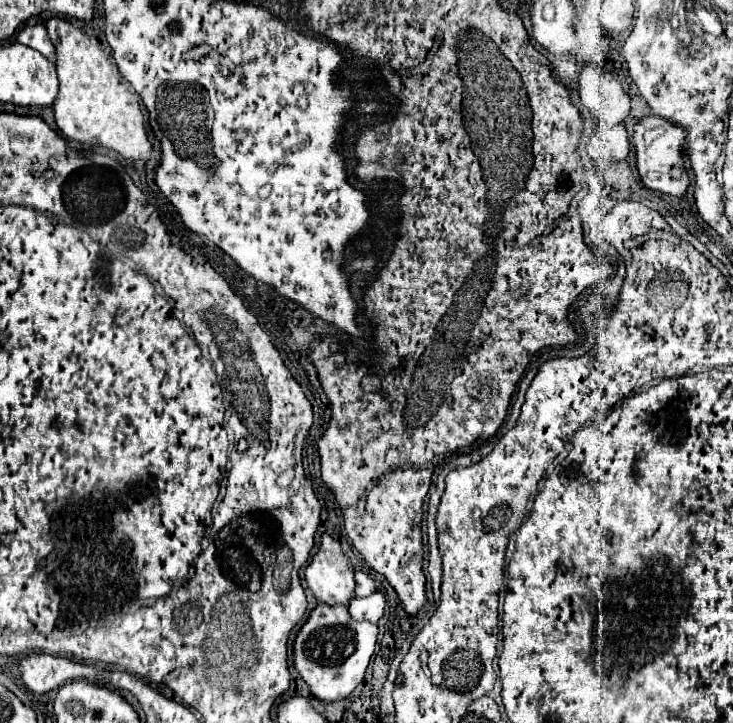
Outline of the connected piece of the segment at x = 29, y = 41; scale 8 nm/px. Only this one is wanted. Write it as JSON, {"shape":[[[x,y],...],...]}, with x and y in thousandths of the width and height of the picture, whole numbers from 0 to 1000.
{"shape":[[[33,35],[25,48],[22,48],[25,59],[33,59],[38,65],[46,65],[49,71],[55,71],[60,79],[74,82],[74,62],[63,48],[63,37],[60,35]]]}

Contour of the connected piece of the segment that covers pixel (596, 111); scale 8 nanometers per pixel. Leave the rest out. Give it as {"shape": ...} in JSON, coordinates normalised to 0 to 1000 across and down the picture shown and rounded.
{"shape":[[[797,90],[791,101],[791,137],[808,159],[829,173],[851,173],[859,156],[859,131],[843,112],[827,112],[810,90]]]}

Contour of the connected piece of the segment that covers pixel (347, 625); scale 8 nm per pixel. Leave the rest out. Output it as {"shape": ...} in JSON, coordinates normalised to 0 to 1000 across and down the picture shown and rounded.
{"shape":[[[434,834],[401,887],[404,925],[437,970],[450,972],[472,967],[497,939],[499,923],[513,895],[513,878],[516,864],[505,859],[480,856],[475,834],[469,837]]]}

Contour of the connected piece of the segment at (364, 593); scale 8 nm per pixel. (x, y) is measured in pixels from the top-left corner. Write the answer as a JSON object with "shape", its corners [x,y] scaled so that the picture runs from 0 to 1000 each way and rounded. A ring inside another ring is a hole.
{"shape":[[[486,790],[486,823],[488,826],[502,826],[505,820],[513,817],[513,806],[505,795],[499,795],[497,790]]]}

